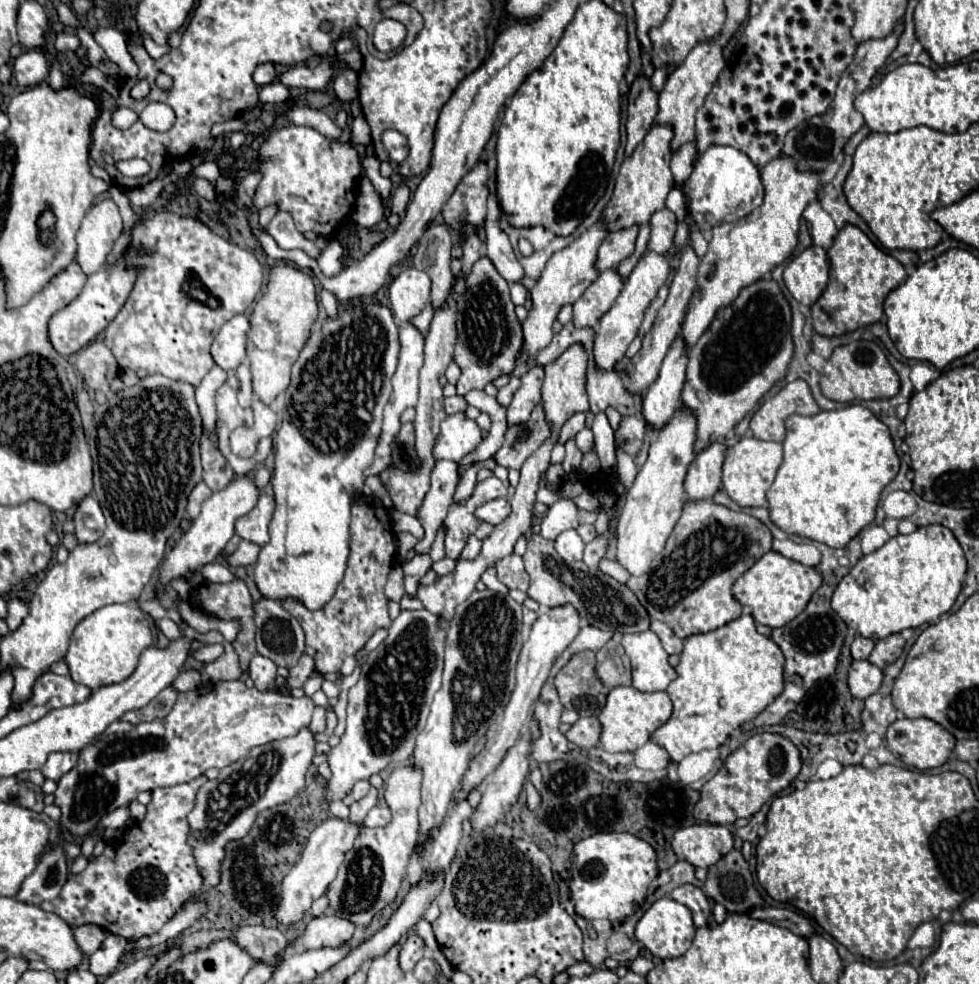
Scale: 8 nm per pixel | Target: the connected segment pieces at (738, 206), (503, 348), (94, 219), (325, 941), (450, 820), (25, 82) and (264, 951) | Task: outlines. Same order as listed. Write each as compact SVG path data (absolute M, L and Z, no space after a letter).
M712 145L698 157L692 175L686 179L682 189L688 199L690 215L694 215L694 225L700 231L738 221L740 217L754 211L764 197L758 167L748 159L746 153L722 145Z
M488 257L474 263L472 273L466 277L468 291L458 297L458 343L454 361L460 365L462 375L456 383L458 395L470 389L484 389L486 383L514 369L514 361L522 349L522 329L514 315L510 301L510 287Z
M104 199L90 207L76 233L76 261L86 275L96 273L106 265L106 257L122 229L122 217L112 199Z
M322 915L310 919L306 931L302 935L304 949L320 949L320 947L340 947L346 943L356 931L356 925L338 915Z
M460 801L450 809L428 851L428 869L426 869L428 873L446 871L450 867L456 853L456 845L462 839L462 821L468 819L470 815L472 807L468 801Z
M24 51L14 59L12 73L20 87L34 87L48 77L48 61L40 51Z
M264 925L240 927L240 931L236 933L236 941L244 949L248 949L252 957L262 959L266 963L276 963L274 955L286 947L286 937L278 929Z

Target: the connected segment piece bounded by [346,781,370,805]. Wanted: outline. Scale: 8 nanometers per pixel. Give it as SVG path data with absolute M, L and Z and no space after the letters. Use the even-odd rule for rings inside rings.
M358 781L358 783L354 785L354 789L348 793L348 797L346 797L346 805L350 805L350 803L362 799L362 797L368 793L368 789L370 789L370 783L368 783L368 781Z

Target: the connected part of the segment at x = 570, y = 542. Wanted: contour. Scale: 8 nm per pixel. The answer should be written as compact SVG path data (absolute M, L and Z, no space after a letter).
M568 529L568 531L560 533L554 543L556 543L558 555L560 555L566 563L572 563L572 561L580 561L580 559L582 559L584 541L582 541L582 537L580 537L574 529Z

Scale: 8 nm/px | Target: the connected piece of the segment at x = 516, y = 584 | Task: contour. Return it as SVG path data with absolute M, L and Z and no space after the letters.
M512 553L506 559L500 559L494 567L496 567L498 579L508 589L520 589L520 591L526 591L528 589L528 575L524 579L524 563L522 563L522 557L520 555Z

